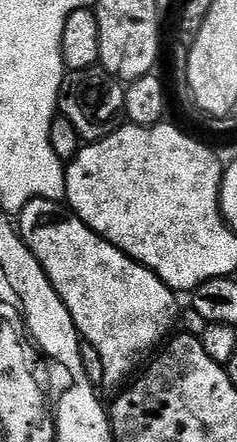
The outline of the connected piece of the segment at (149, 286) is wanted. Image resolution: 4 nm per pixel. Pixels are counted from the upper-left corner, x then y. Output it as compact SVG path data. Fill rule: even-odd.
M30 200L23 211L18 213L17 231L43 267L46 283L51 283L57 300L65 304L69 314L73 314L73 322L80 337L89 346L93 346L97 354L101 354L101 366L105 366L102 387L122 389L140 371L144 361L172 335L171 327L176 327L181 312L181 305L175 301L176 293L156 272L151 272L143 264L117 250L62 203L54 200Z

